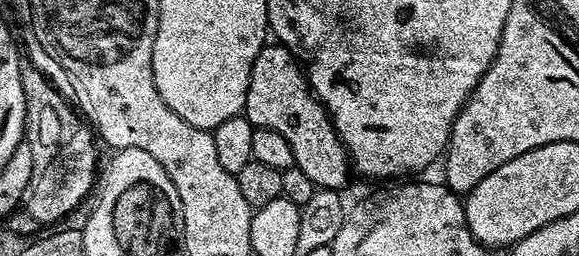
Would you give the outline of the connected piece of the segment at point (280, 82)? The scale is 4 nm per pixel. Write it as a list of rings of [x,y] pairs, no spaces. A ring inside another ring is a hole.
[[[263,45],[248,83],[244,116],[255,129],[271,129],[288,139],[294,164],[319,189],[345,190],[346,180],[352,177],[350,156],[346,153],[338,132],[326,114],[326,108],[310,92],[310,83],[301,65],[283,45]]]

